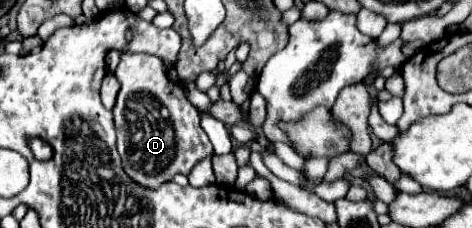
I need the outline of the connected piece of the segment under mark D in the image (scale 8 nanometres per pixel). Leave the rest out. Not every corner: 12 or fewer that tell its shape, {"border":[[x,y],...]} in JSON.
{"border":[[121,52],[113,108],[143,188],[213,154],[161,58]]}

